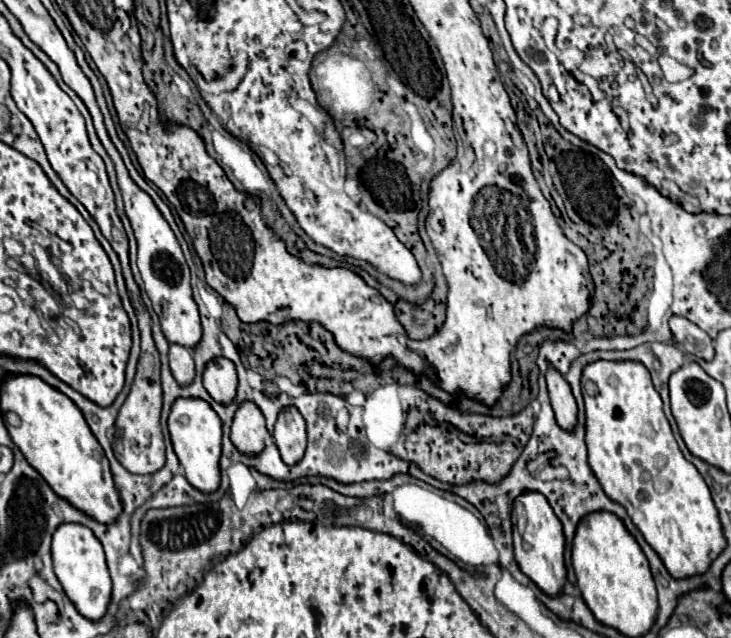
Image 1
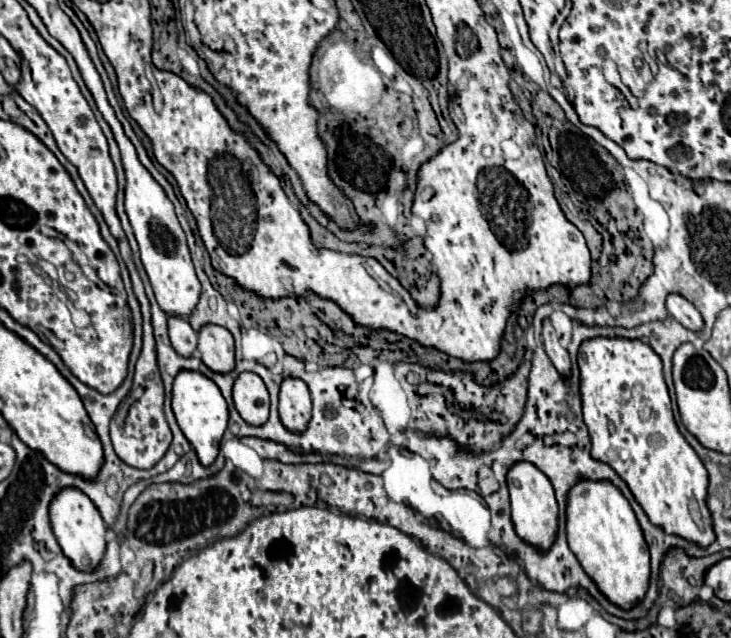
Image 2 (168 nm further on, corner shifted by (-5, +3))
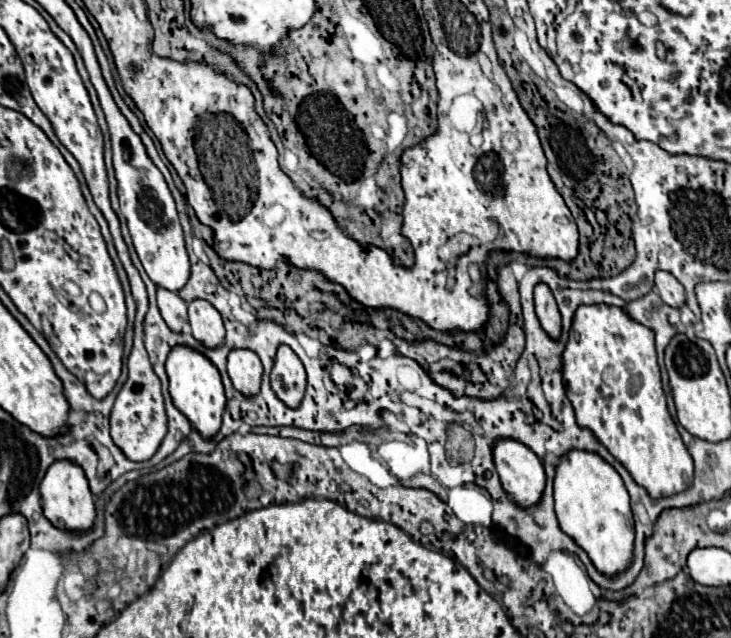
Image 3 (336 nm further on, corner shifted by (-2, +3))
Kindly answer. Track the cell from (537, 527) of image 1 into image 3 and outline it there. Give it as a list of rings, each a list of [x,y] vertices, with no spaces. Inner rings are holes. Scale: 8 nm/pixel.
[[[498,440],[494,444],[494,464],[502,488],[520,508],[532,508],[542,498],[546,474],[540,458],[516,440]]]

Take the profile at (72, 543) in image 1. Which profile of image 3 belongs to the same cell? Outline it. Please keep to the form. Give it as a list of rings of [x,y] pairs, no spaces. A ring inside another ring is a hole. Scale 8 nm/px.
[[[58,460],[54,462],[42,484],[40,484],[40,496],[42,496],[42,510],[44,516],[60,530],[76,530],[80,534],[90,532],[94,528],[96,520],[96,508],[94,508],[94,496],[88,488],[88,480],[82,472],[80,466],[68,462],[68,460]]]

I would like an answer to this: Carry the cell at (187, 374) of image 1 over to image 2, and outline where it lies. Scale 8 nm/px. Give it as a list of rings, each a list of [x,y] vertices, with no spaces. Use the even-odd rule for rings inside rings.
[[[167,316],[169,322],[169,338],[173,348],[181,352],[181,356],[193,356],[197,350],[197,332],[191,328],[185,316]]]

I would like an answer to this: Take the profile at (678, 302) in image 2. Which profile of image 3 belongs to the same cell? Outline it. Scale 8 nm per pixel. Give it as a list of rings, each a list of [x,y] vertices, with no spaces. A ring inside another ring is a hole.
[[[658,272],[656,274],[656,292],[672,308],[684,308],[686,306],[684,286],[668,272]]]

